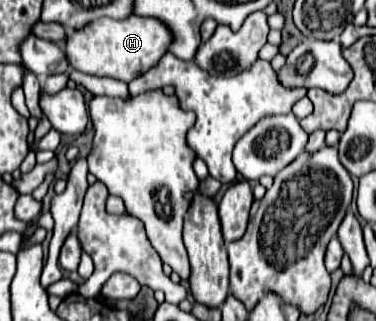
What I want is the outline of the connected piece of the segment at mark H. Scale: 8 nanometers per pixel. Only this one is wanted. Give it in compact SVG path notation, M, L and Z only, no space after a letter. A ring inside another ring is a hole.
M130 16L126 20L110 20L98 18L90 26L68 36L66 56L70 64L92 76L108 76L122 82L130 82L150 68L154 68L160 58L170 50L174 42L172 30L158 18L148 16Z

